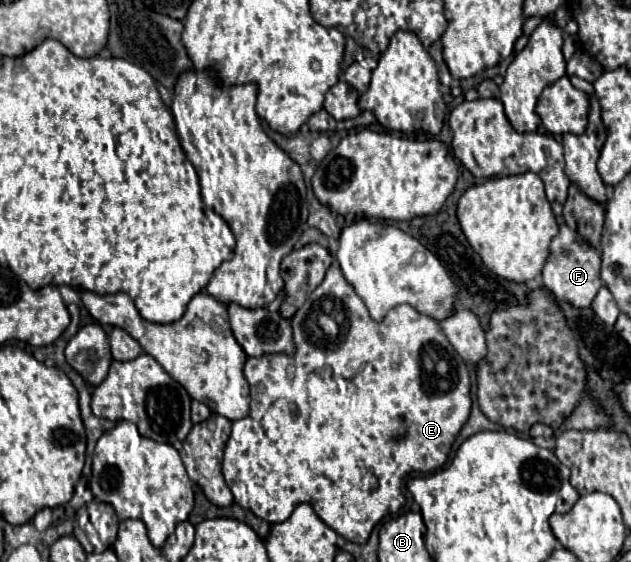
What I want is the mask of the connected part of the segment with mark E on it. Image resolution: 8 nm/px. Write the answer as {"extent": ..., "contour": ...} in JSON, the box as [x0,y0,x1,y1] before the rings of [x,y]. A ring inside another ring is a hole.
{"extent":[222,263,472,543],"contour":[[[336,263],[328,269],[322,285],[318,285],[314,289],[314,293],[308,295],[304,305],[294,313],[292,333],[294,333],[294,345],[296,345],[294,355],[274,353],[274,355],[246,359],[244,377],[250,387],[252,403],[250,403],[250,413],[246,417],[232,421],[232,433],[230,433],[230,439],[226,441],[224,461],[222,461],[224,479],[234,495],[235,503],[244,509],[254,511],[256,517],[260,517],[272,525],[286,521],[298,503],[310,503],[314,507],[314,511],[318,513],[318,517],[330,529],[334,529],[338,535],[342,535],[344,539],[348,539],[352,543],[366,543],[374,525],[378,521],[382,521],[386,515],[398,513],[398,509],[404,505],[404,495],[400,489],[402,479],[412,471],[424,471],[424,473],[436,471],[446,463],[450,447],[470,415],[470,403],[472,403],[470,401],[470,373],[466,369],[464,359],[460,359],[460,355],[456,355],[456,349],[444,337],[440,325],[432,317],[420,315],[414,307],[398,305],[392,311],[388,311],[388,315],[380,323],[374,321],[368,315],[368,309],[362,303],[362,299],[356,295],[354,287],[344,279],[344,275]],[[290,363],[294,363],[294,367],[296,367],[294,379],[288,379],[288,375],[286,375],[286,367]]]}

